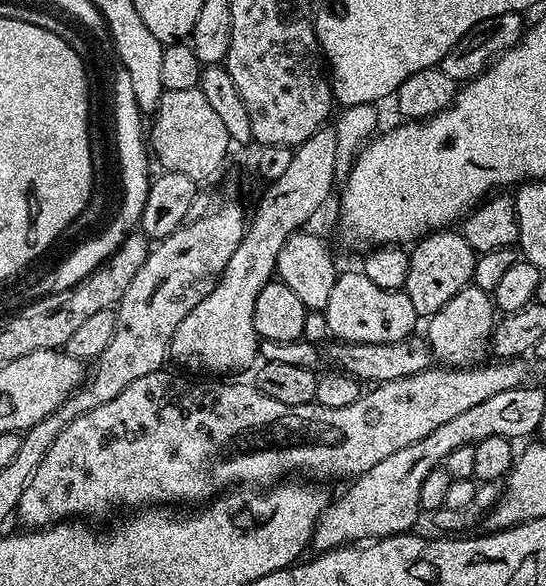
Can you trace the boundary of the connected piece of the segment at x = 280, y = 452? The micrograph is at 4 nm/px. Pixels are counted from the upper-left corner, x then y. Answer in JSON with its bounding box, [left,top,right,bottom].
[16,359,530,527]

